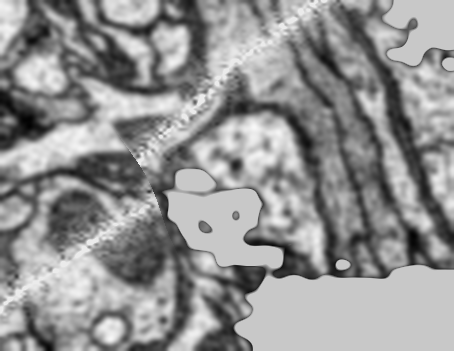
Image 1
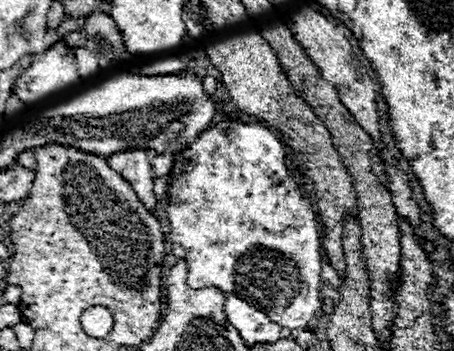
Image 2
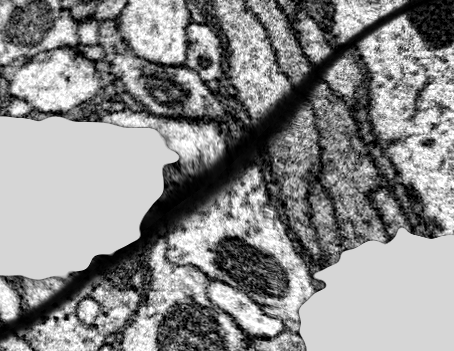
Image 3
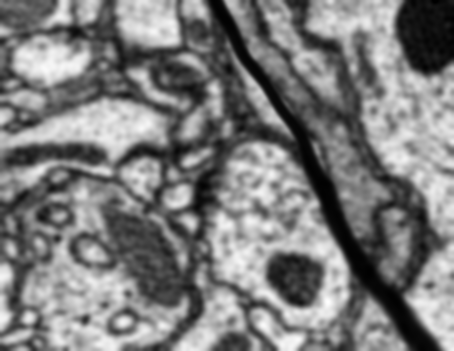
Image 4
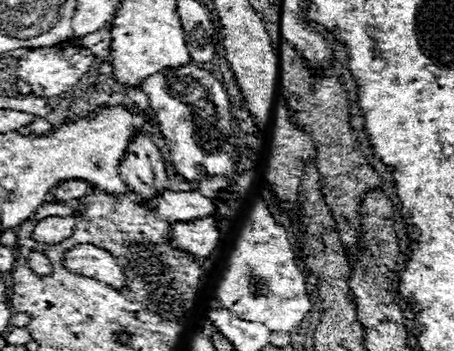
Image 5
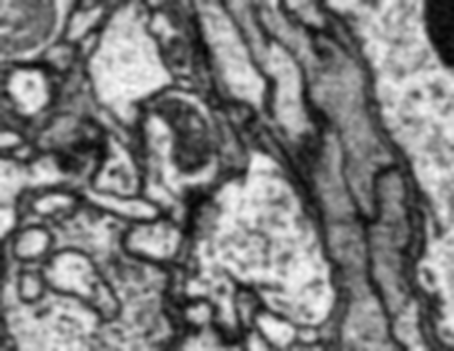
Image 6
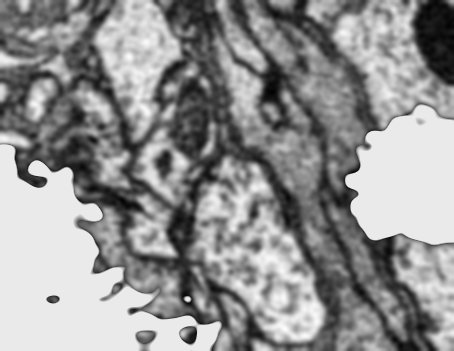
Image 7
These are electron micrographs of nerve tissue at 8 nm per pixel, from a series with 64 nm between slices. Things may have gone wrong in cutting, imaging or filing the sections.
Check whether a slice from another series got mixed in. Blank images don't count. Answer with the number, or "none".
none

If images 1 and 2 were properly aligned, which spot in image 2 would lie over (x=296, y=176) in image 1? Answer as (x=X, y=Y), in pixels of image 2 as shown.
(x=294, y=186)

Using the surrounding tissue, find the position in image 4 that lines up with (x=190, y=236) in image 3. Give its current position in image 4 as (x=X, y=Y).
(x=236, y=259)

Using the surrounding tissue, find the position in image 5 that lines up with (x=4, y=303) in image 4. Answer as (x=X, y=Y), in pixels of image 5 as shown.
(x=0, y=304)

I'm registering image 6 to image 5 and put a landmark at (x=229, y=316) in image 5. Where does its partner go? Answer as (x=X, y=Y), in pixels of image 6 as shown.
(x=259, y=307)

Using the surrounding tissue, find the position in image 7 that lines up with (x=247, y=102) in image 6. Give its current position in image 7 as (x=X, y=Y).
(x=244, y=68)

